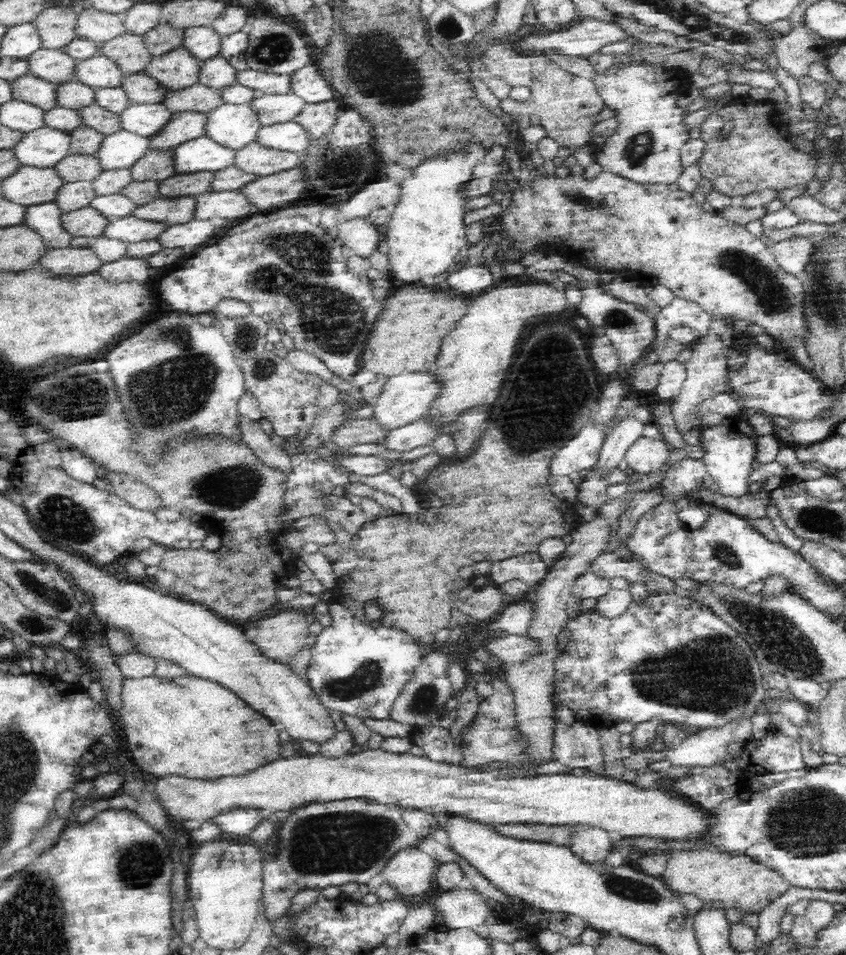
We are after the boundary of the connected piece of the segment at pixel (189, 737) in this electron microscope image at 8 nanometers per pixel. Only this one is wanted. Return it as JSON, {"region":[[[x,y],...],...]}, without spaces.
{"region":[[[188,674],[173,679],[158,675],[125,678],[121,706],[120,717],[128,742],[127,750],[132,752],[132,763],[156,777],[174,773],[202,780],[240,776],[281,757],[280,727],[214,680]]]}

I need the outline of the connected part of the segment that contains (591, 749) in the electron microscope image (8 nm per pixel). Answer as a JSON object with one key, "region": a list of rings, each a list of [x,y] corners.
{"region":[[[556,718],[556,734],[554,734],[554,757],[553,760],[558,760],[560,764],[568,766],[570,769],[574,768],[587,768],[590,775],[605,776],[605,764],[601,742],[599,739],[598,729],[585,725],[580,721],[574,724],[562,724],[557,722]]]}

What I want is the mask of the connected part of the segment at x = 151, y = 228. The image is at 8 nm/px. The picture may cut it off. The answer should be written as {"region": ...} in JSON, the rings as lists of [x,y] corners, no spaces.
{"region":[[[132,214],[126,218],[113,219],[104,230],[104,235],[127,243],[137,243],[154,240],[168,228],[170,223],[141,219]]]}

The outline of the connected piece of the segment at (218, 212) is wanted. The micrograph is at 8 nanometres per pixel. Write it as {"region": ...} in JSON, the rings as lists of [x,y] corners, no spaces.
{"region":[[[222,191],[222,192],[205,192],[196,196],[196,214],[194,218],[200,220],[211,220],[216,217],[224,219],[238,219],[256,215],[260,210],[256,210],[254,203],[242,193],[242,191]]]}

